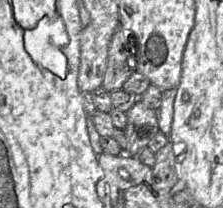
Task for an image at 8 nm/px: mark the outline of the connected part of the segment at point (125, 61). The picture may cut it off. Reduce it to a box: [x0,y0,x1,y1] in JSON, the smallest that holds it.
[102,27,136,93]

